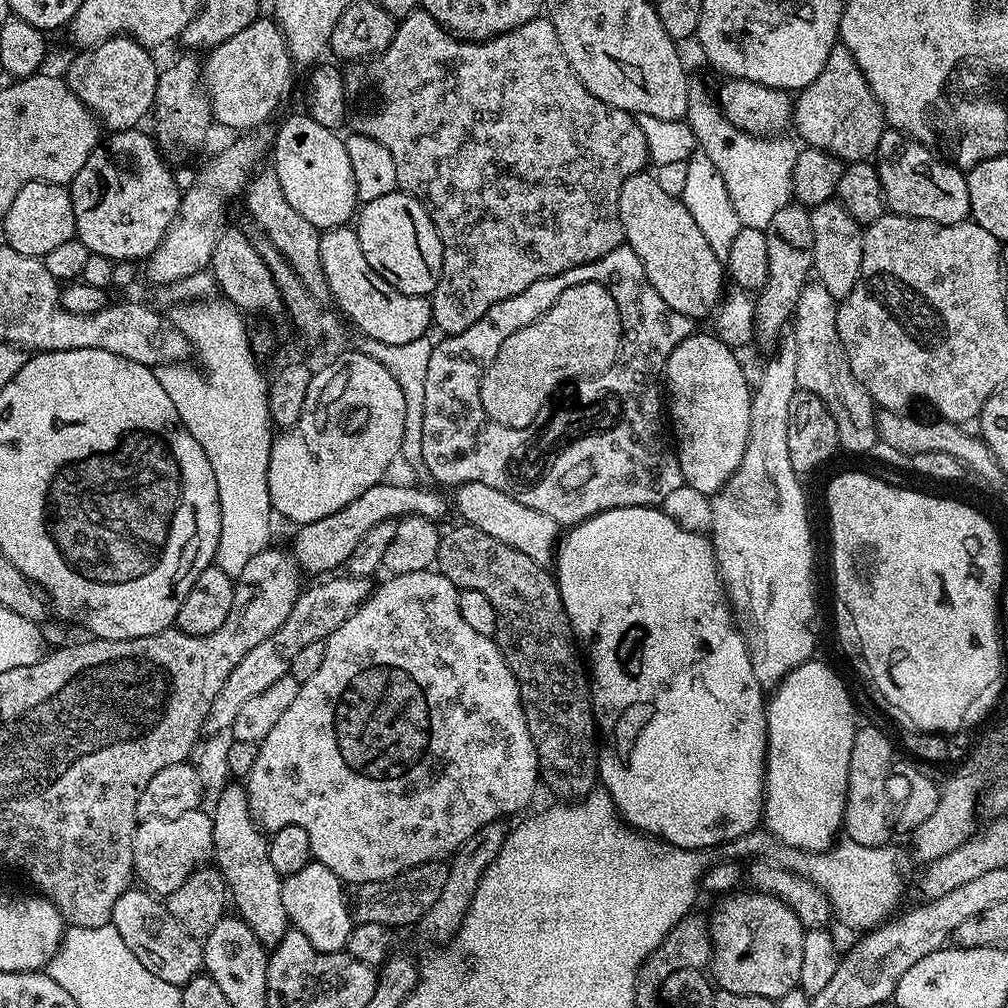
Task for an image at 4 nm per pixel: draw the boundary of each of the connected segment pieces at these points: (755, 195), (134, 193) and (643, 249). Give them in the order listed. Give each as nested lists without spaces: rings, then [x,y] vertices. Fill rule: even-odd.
[[[696,82],[688,86],[688,115],[686,123],[694,130],[699,151],[714,162],[718,174],[722,174],[722,182],[726,186],[726,194],[730,196],[730,206],[734,206],[734,214],[738,214],[738,222],[746,228],[765,228],[793,199],[792,171],[796,161],[798,144],[795,139],[787,140],[787,135],[751,136],[750,133],[735,128],[720,109],[719,103]]]
[[[134,127],[111,133],[108,145],[92,151],[70,185],[75,239],[83,242],[89,252],[102,254],[113,262],[147,261],[180,212],[181,185],[176,185],[155,139],[140,131]]]
[[[645,170],[622,182],[618,210],[624,227],[625,241],[632,247],[634,254],[640,256],[642,270],[646,270],[646,278],[650,278],[650,286],[658,290],[658,295],[666,302],[666,306],[678,310],[678,314],[686,314],[693,318],[704,316],[708,311],[709,315],[725,295],[726,264],[710,246],[710,242],[706,242],[706,234],[698,230],[698,222],[690,218],[690,210],[686,210],[683,199],[664,193],[662,186],[658,186],[655,175]]]

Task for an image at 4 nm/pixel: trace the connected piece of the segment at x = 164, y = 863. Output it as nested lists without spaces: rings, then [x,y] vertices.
[[[195,808],[178,818],[150,818],[140,820],[134,834],[135,879],[147,891],[157,897],[166,898],[190,878],[196,869],[205,867],[213,859],[214,826],[207,811]]]

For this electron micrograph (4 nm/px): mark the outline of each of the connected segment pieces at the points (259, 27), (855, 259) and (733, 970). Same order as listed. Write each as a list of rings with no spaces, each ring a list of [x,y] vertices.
[[[258,18],[254,22],[250,22],[250,26],[246,26],[246,30],[238,30],[238,34],[234,34],[234,38],[226,38],[226,42],[222,42],[218,47],[211,49],[207,53],[208,61],[205,59],[202,64],[202,79],[204,81],[204,88],[208,91],[208,101],[212,107],[212,118],[217,125],[220,124],[224,128],[240,128],[236,130],[256,130],[259,124],[264,124],[276,111],[280,108],[280,103],[288,96],[288,91],[292,88],[292,68],[294,69],[294,61],[290,50],[288,49],[288,43],[286,38],[282,34],[280,25],[276,23],[275,19]]]
[[[833,198],[810,209],[810,226],[814,232],[812,270],[815,279],[839,302],[847,298],[858,282],[862,270],[862,242],[864,233],[857,220]]]
[[[747,890],[728,894],[716,908],[716,917],[710,920],[712,958],[710,976],[723,991],[734,994],[758,994],[762,998],[779,1000],[782,994],[798,987],[802,974],[802,942],[806,931],[789,904],[765,892]]]

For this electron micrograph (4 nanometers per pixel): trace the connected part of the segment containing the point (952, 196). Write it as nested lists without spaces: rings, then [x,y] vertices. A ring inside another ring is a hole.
[[[886,130],[882,134],[874,157],[887,211],[935,224],[961,224],[969,219],[972,211],[967,175],[955,164],[937,155],[931,147],[928,149],[926,145],[896,131],[900,130]]]

